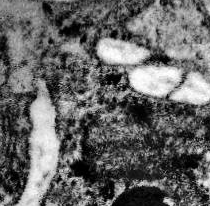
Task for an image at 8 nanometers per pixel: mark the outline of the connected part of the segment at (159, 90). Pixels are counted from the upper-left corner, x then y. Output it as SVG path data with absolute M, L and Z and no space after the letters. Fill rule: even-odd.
M153 60L127 68L127 84L137 94L151 98L165 98L179 80L183 80L181 66L165 60Z

